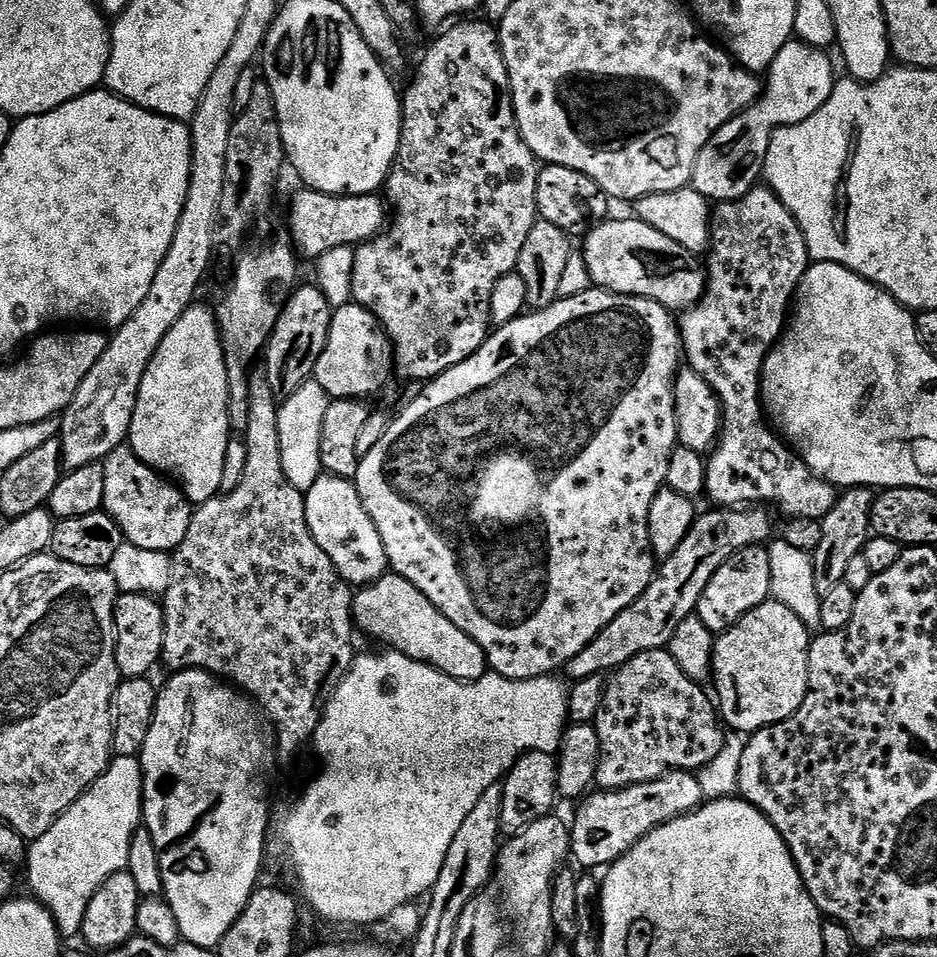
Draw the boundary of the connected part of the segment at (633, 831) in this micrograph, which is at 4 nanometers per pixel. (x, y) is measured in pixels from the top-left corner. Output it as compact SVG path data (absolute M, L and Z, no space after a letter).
M667 772L654 782L593 791L583 797L580 805L584 805L577 810L576 817L570 820L571 859L576 859L584 868L607 869L621 860L643 836L674 818L695 812L705 800L699 775L691 772Z

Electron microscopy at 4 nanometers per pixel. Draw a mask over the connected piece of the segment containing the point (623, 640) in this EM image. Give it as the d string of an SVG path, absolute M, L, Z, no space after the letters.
M752 506L747 510L712 510L696 516L689 532L682 539L681 545L669 557L662 560L658 571L652 577L650 586L633 602L614 618L582 650L582 654L574 654L566 665L567 679L575 682L591 676L604 676L621 668L630 658L642 654L646 650L667 649L674 638L674 630L686 622L686 618L695 613L698 602L718 566L722 566L734 554L744 548L764 546L773 539L772 520L760 506Z

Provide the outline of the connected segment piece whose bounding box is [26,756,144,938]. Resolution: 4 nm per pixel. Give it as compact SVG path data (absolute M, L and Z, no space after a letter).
M116 756L109 760L108 769L36 840L26 848L26 869L31 895L39 900L56 920L61 937L79 937L83 930L87 907L98 894L99 888L111 875L125 871L130 858L130 846L137 830L142 826L144 814L144 771L134 756Z

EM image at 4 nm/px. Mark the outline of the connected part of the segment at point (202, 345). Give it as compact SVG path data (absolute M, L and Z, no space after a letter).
M196 302L184 311L178 322L174 322L166 338L162 338L150 366L146 366L127 443L140 461L175 481L189 504L199 506L221 495L225 487L223 484L224 467L228 464L228 432L230 433L228 371L224 361L224 347L220 341L220 328L216 325L215 311L211 307L203 308L200 302Z

